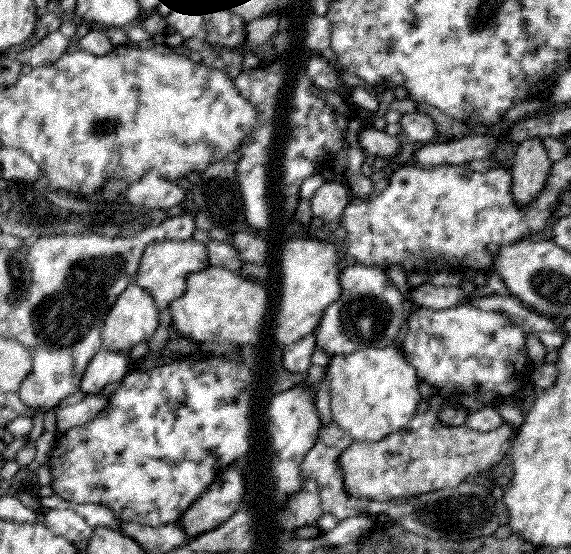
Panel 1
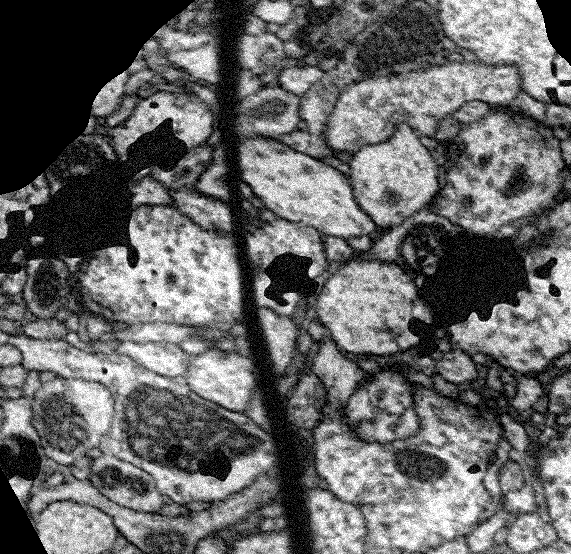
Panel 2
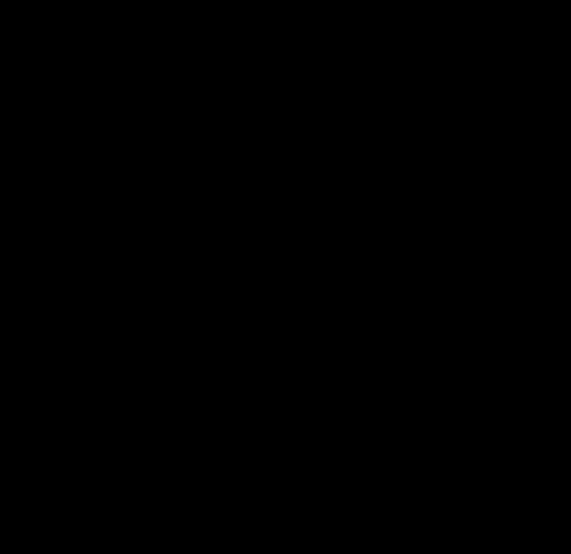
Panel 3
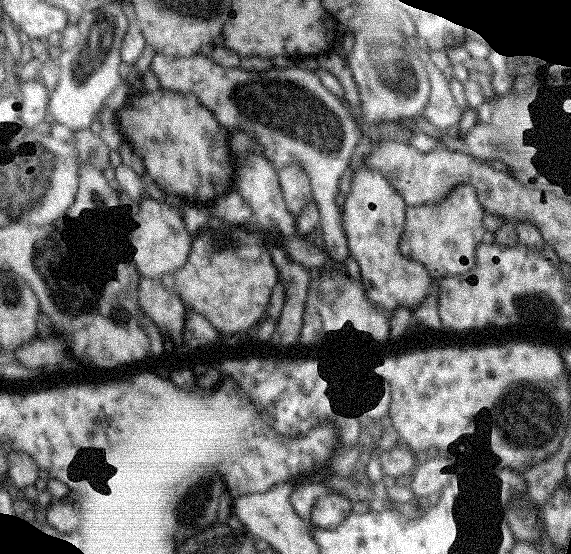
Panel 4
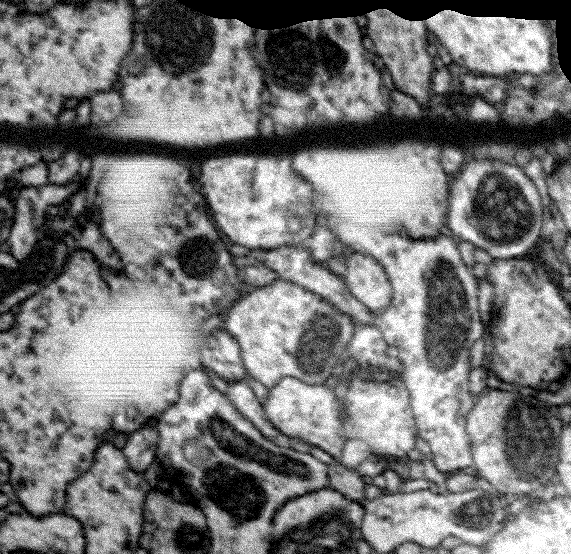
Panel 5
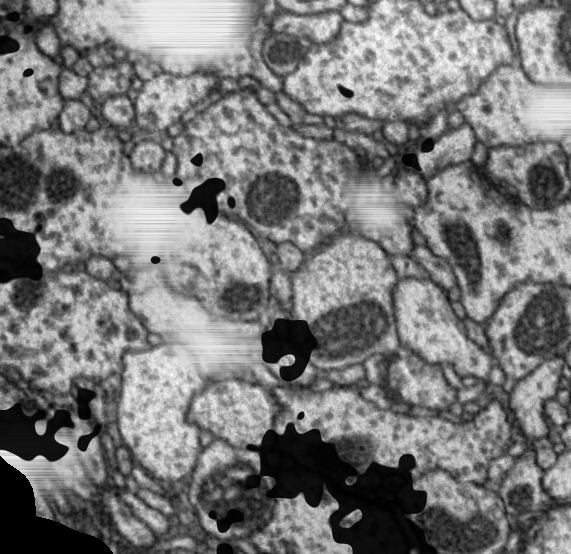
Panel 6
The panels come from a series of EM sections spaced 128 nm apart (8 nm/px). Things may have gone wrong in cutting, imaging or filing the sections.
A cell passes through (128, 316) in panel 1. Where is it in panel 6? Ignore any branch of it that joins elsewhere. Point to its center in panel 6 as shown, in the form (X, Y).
(425, 320)

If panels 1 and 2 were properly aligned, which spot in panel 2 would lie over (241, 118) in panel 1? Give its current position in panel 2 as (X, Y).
(348, 518)

